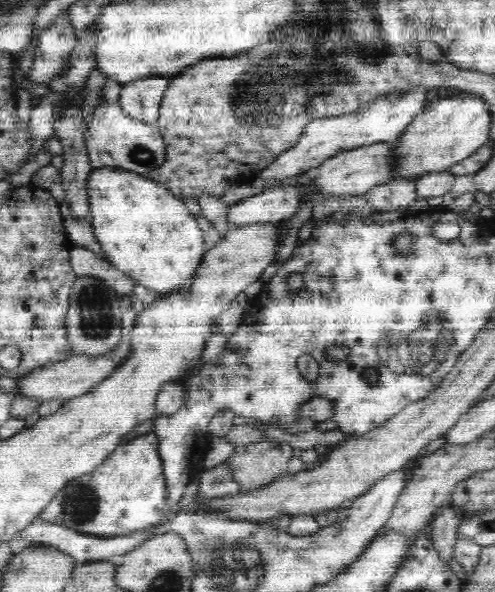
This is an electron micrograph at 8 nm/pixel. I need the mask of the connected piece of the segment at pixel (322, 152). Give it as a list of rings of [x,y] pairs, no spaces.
[[[417,85],[403,91],[393,91],[376,98],[352,115],[343,115],[336,119],[315,120],[316,122],[309,124],[297,142],[297,146],[284,152],[275,163],[265,168],[265,171],[257,176],[252,185],[259,189],[265,181],[272,181],[273,179],[287,179],[291,182],[301,172],[311,171],[318,164],[321,164],[322,160],[340,152],[371,146],[372,144],[391,142],[413,122],[418,114],[421,114],[429,106],[429,102],[427,102],[429,90],[430,88],[425,85]]]

